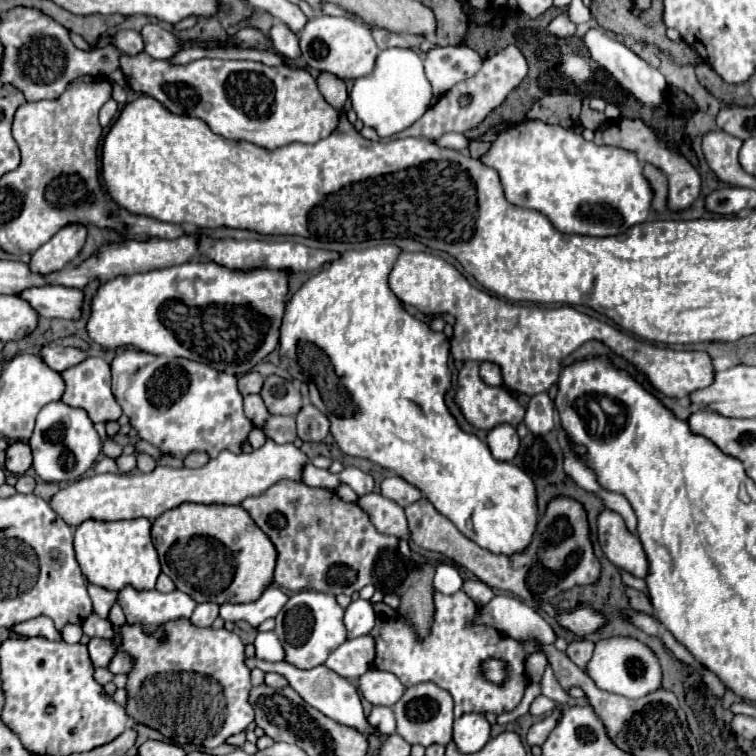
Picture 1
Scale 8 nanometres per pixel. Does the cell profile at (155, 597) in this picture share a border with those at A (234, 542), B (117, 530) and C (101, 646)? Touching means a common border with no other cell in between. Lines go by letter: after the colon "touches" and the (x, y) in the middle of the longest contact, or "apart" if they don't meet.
A: touches (188, 595)
B: touches (135, 588)
C: apart

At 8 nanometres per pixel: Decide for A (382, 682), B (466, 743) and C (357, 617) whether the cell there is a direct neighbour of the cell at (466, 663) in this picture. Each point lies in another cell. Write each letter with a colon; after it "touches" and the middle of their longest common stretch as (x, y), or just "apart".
A: touches (392, 674)
B: touches (469, 712)
C: touches (374, 625)

